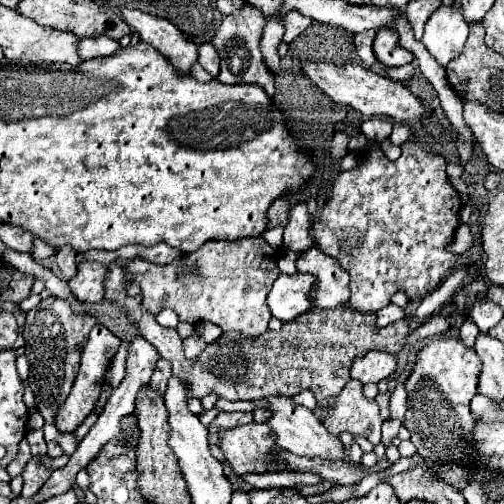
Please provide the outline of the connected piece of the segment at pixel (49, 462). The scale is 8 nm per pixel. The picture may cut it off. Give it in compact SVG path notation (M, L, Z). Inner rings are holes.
M62 454L58 458L50 458L46 456L32 456L22 472L24 478L24 486L22 486L22 496L30 498L32 494L36 494L40 490L40 486L46 482L46 478L50 478L52 470L62 468L68 462L68 456Z

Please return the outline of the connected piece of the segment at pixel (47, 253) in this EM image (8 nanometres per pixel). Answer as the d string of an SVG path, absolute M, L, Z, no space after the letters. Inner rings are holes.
M35 239L33 242L33 248L29 253L34 259L39 261L54 255L56 253L56 249L52 248L50 244L46 244L46 242L40 239Z

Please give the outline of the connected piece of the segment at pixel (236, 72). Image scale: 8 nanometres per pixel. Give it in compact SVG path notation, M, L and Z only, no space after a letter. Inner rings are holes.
M244 8L230 16L224 16L224 22L214 36L214 46L220 54L220 74L218 82L222 84L258 84L266 90L268 98L274 96L274 76L262 66L262 54L258 50L258 42L266 24L266 16L262 16L256 8Z

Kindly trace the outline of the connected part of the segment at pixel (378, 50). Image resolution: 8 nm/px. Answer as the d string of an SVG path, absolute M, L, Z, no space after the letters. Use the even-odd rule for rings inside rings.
M378 28L376 40L374 40L374 54L384 66L402 66L410 64L414 60L412 52L400 46L398 34L392 28Z

